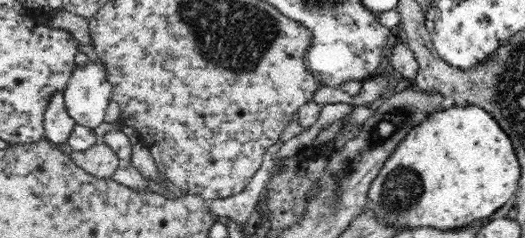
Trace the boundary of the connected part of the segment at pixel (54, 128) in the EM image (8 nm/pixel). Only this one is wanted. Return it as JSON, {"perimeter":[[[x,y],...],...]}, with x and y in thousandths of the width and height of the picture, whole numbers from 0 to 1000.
{"perimeter":[[[107,391],[95,416],[82,487],[84,580],[114,613],[126,601],[145,529],[141,500],[130,483],[118,395]]]}

